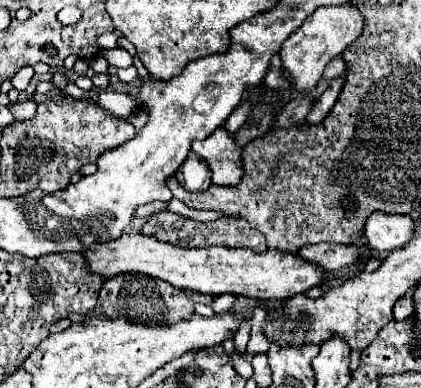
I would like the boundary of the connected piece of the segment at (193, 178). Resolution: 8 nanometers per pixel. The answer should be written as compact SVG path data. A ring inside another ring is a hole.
M194 152L188 154L188 158L180 164L180 170L176 172L176 178L188 192L202 192L210 186L210 170L208 164L196 156Z

